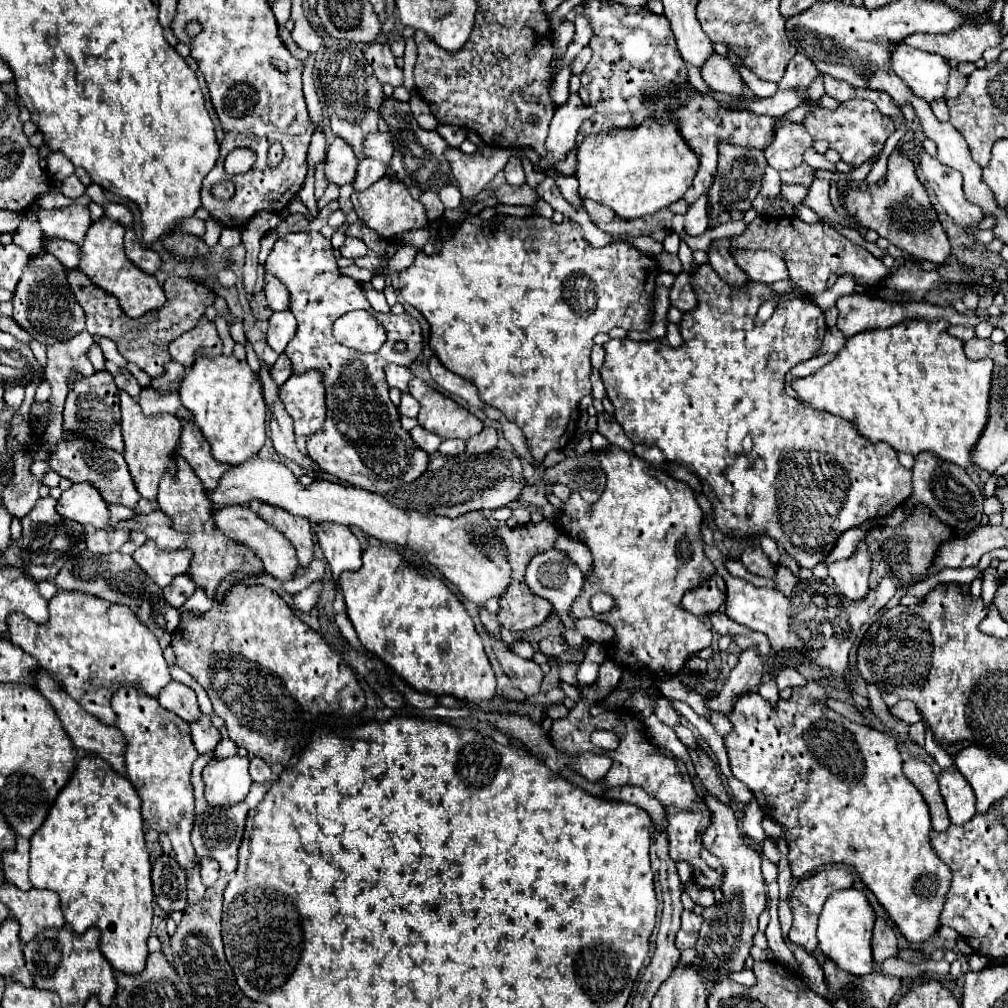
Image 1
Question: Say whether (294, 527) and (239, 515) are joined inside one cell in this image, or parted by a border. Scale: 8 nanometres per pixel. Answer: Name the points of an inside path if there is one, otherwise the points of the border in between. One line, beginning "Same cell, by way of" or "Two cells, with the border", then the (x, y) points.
Two cells, with the border (249, 505), (250, 510), (253, 510), (254, 514), (257, 514), (270, 526), (274, 526), (276, 530), (279, 530), (294, 547)

